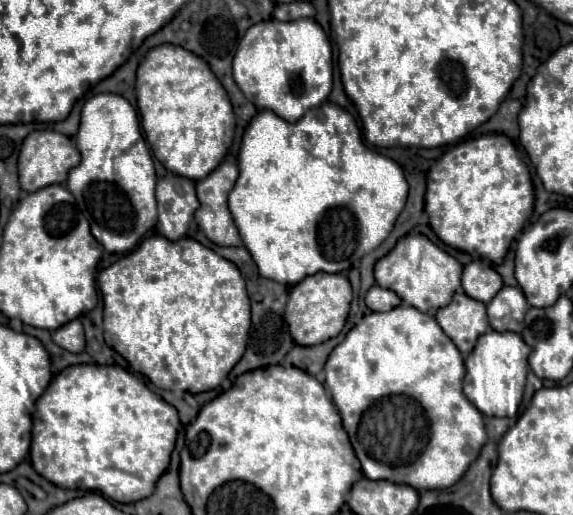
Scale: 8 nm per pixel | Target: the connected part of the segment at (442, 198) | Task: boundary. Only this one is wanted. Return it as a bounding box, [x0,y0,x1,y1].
[425,134,533,264]

